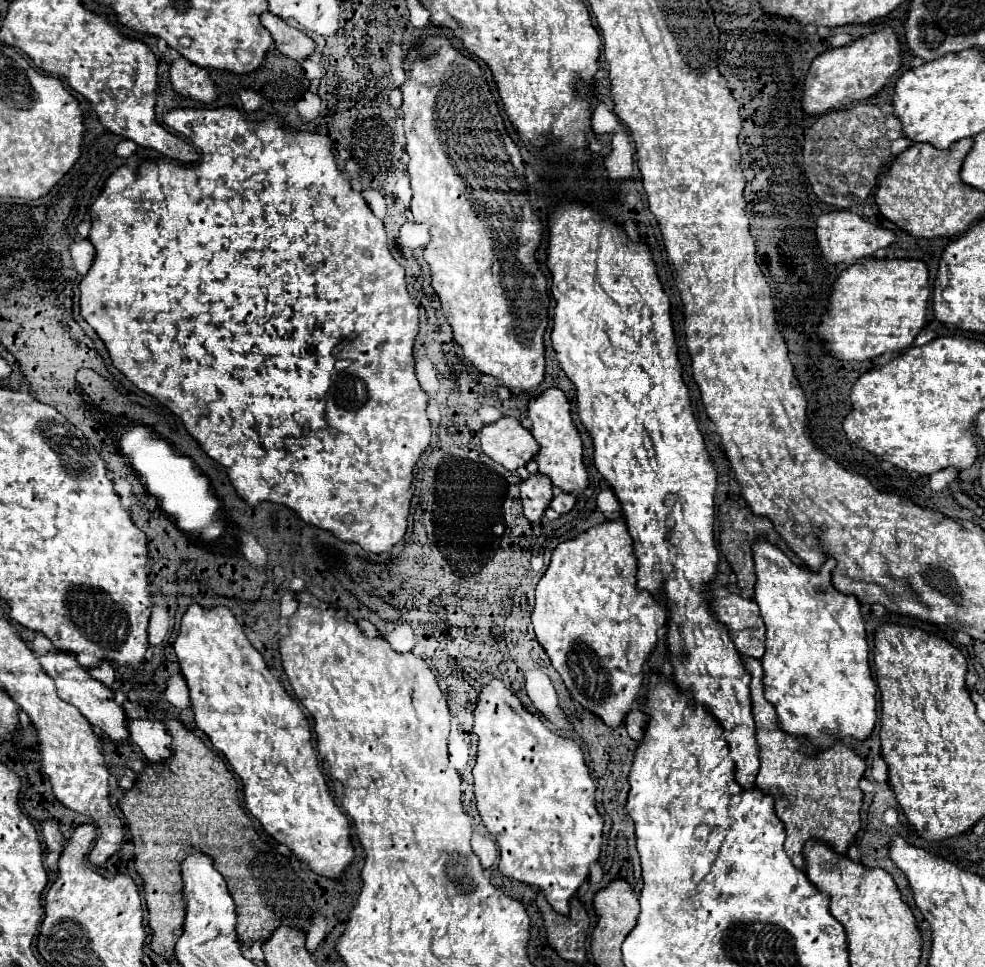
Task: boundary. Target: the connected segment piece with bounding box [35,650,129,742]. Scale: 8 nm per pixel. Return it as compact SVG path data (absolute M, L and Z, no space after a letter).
M57 650L57 652L47 652L47 654L37 654L35 652L35 656L37 656L39 664L43 666L43 670L53 678L53 682L57 686L57 692L59 692L59 698L73 704L93 726L97 726L101 732L105 732L111 740L121 742L121 740L129 738L129 730L127 730L127 724L125 724L125 710L119 704L115 704L113 692L109 688L105 688L99 680L91 678L87 668L79 666L75 654Z

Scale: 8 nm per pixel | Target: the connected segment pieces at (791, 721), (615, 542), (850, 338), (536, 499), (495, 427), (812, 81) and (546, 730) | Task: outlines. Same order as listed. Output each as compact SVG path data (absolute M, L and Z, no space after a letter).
M759 538L753 544L753 562L755 562L755 602L761 608L761 616L767 628L767 642L765 642L765 654L761 658L763 662L763 670L765 670L765 698L775 706L777 710L777 718L779 718L779 726L781 730L795 734L795 736L807 736L809 738L809 750L819 750L825 746L831 746L835 740L843 740L843 738L855 738L855 740L865 740L869 738L873 726L877 720L877 686L873 682L871 670L869 670L869 646L867 646L867 638L865 638L865 622L861 616L861 604L853 594L841 594L833 588L831 584L831 572L835 568L835 560L827 558L819 570L811 570L807 566L799 566L795 562L789 560L789 556L785 552L781 552L775 544Z
M625 518L605 520L573 540L561 542L551 556L547 572L541 576L535 590L533 626L537 640L545 646L551 664L561 674L571 696L587 710L597 714L605 724L619 726L631 710L633 700L643 686L643 666L657 642L657 630L667 618L665 598L653 596L647 590L637 590L637 559L633 540L627 530Z
M865 258L839 276L833 298L829 304L829 314L821 320L819 338L827 342L829 352L841 360L871 360L875 356L885 354L887 350L905 350L913 344L915 336L923 330L927 318L927 302L929 302L929 270L923 260L905 260L905 258Z
M531 474L527 480L521 480L519 484L521 492L521 504L523 504L523 514L527 520L535 522L543 516L545 508L549 506L553 498L553 486L545 474Z
M503 416L497 422L483 426L479 438L481 450L511 472L525 466L537 452L535 438L513 416Z
M883 28L863 38L857 38L847 46L831 48L811 62L803 94L805 112L825 114L829 110L847 108L853 102L865 100L877 94L899 68L901 68L901 42L893 28Z
M497 678L481 688L473 718L473 732L479 738L473 766L475 800L485 828L497 838L501 850L499 870L513 880L543 890L557 912L569 914L569 898L589 876L591 862L599 858L603 834L603 820L595 806L595 782L589 776L583 750L575 740L553 728L543 714L529 712L517 694Z

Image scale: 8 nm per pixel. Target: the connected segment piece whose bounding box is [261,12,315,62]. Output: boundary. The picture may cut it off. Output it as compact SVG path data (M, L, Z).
M263 12L261 14L261 24L271 32L273 40L275 40L275 46L281 54L285 54L293 60L299 60L299 62L313 54L315 42L305 32L301 32L299 28L293 28L289 24L285 24L275 14Z

